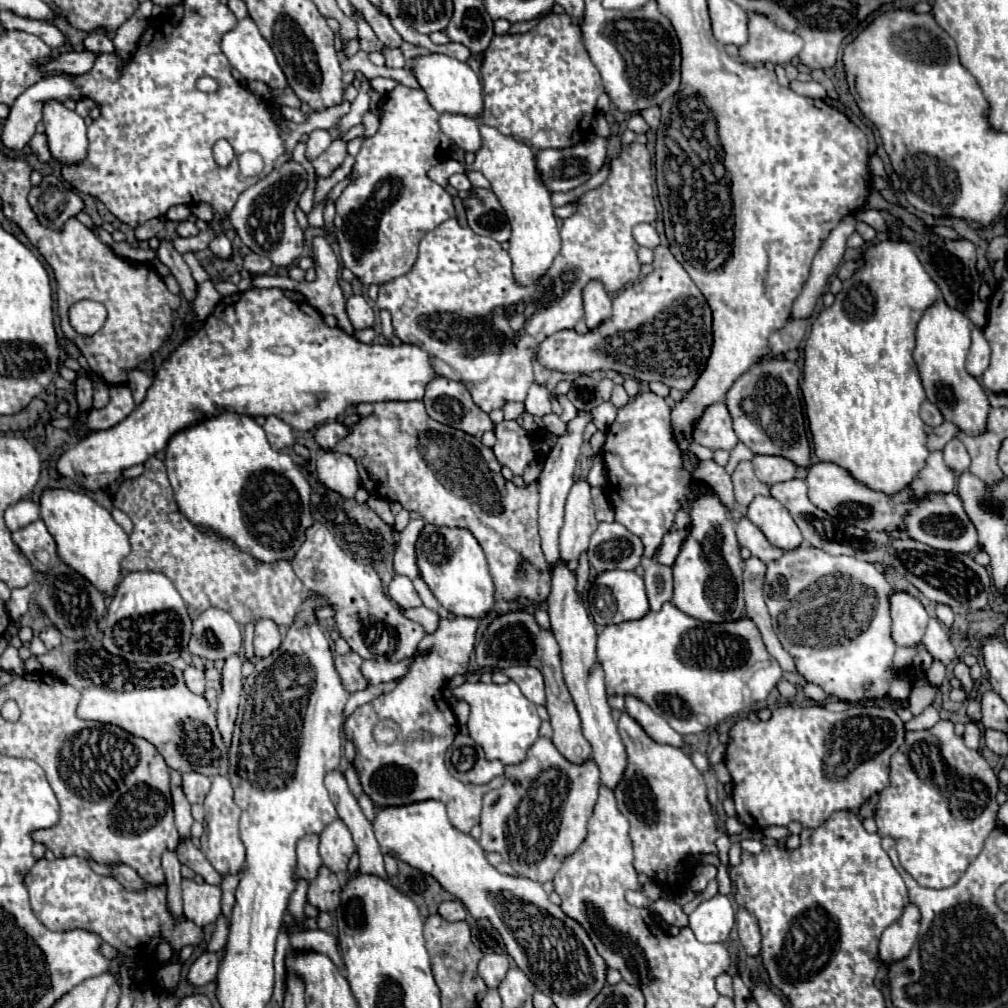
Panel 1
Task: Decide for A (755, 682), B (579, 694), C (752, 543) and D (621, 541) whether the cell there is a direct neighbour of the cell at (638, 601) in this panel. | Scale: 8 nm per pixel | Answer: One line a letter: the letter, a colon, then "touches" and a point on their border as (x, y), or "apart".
A: touches (626, 620)
B: touches (590, 615)
C: apart
D: touches (617, 568)

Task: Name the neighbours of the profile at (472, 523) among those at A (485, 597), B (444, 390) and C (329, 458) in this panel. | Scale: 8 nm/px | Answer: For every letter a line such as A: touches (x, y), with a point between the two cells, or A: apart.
A: touches (478, 544)
B: touches (447, 424)
C: touches (352, 458)

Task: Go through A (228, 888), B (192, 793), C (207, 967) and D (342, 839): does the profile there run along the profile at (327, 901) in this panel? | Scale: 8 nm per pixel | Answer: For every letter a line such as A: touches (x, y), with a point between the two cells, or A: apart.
A: apart
B: apart
C: apart
D: touches (331, 870)

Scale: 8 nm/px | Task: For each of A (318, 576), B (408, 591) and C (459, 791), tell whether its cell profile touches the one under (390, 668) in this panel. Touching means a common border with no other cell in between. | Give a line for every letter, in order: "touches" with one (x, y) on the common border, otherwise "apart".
A: touches (387, 659)
B: apart
C: touches (407, 670)

